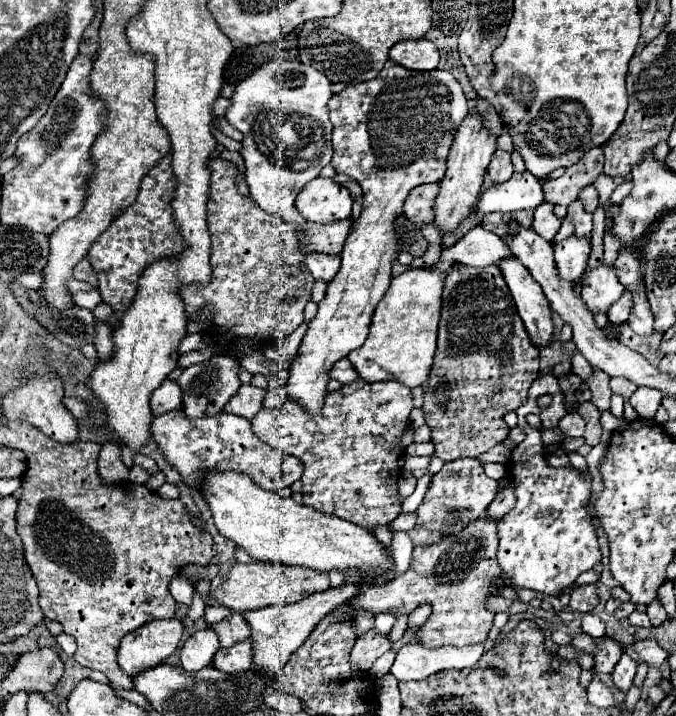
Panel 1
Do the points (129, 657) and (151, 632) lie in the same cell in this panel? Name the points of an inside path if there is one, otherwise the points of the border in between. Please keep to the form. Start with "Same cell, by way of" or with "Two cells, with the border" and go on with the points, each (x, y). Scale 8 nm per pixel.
Same cell, by way of (147, 643)

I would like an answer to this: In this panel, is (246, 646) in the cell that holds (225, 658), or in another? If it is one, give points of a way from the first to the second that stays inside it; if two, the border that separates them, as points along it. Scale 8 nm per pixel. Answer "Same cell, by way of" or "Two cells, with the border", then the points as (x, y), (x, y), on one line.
Same cell, by way of (239, 658)

